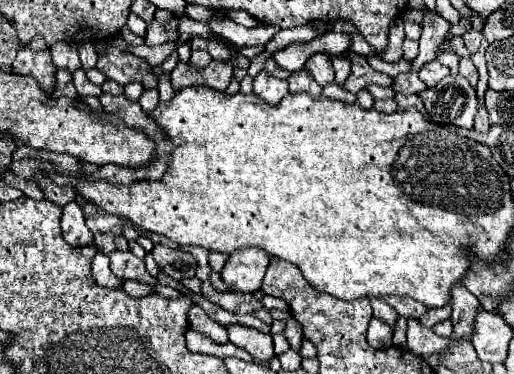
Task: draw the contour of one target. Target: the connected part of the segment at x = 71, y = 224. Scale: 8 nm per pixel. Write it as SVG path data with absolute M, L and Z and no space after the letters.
M68 205L62 217L62 235L72 247L78 247L78 219L84 219L82 209L78 209L76 205Z

